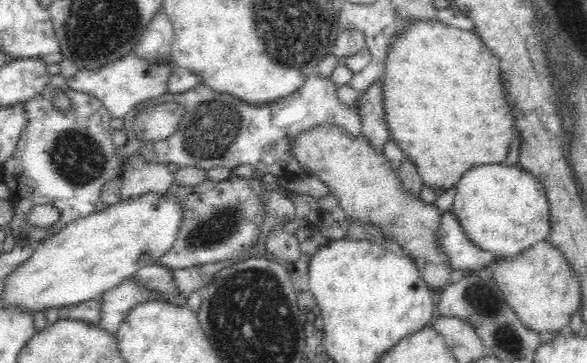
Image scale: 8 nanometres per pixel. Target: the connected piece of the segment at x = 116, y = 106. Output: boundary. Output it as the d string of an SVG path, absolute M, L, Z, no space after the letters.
M129 51L124 57L100 66L97 70L80 68L74 75L68 77L67 82L72 89L84 91L99 99L113 118L123 118L135 105L168 92L166 81L173 68L174 65L150 62L138 57L133 51Z

